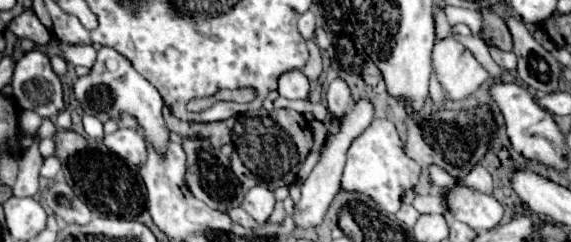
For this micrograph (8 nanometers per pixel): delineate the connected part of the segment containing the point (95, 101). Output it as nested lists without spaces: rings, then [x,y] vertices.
[[[101,48],[97,54],[97,64],[89,74],[77,78],[73,84],[73,98],[83,114],[97,116],[103,124],[107,120],[119,122],[123,114],[133,116],[139,122],[139,134],[153,146],[157,154],[165,154],[169,146],[169,128],[163,118],[163,100],[159,92],[133,70],[129,60],[117,54],[113,48]]]

